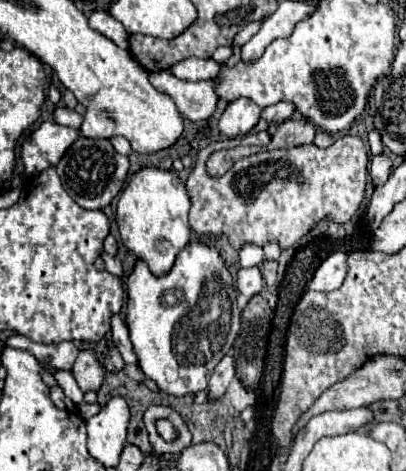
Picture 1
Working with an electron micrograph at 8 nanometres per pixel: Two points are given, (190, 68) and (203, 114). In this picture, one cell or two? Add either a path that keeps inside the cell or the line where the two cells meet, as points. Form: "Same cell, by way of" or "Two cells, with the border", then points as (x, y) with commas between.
Two cells, with the border (169, 71), (180, 80), (204, 81), (214, 79)

